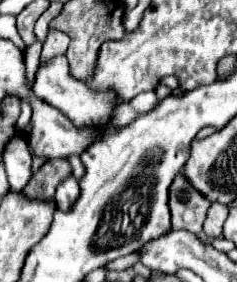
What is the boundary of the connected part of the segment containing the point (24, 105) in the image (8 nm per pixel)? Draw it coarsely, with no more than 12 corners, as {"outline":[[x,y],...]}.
{"outline":[[21,100],[21,114],[17,120],[17,136],[30,122],[32,109]]}

